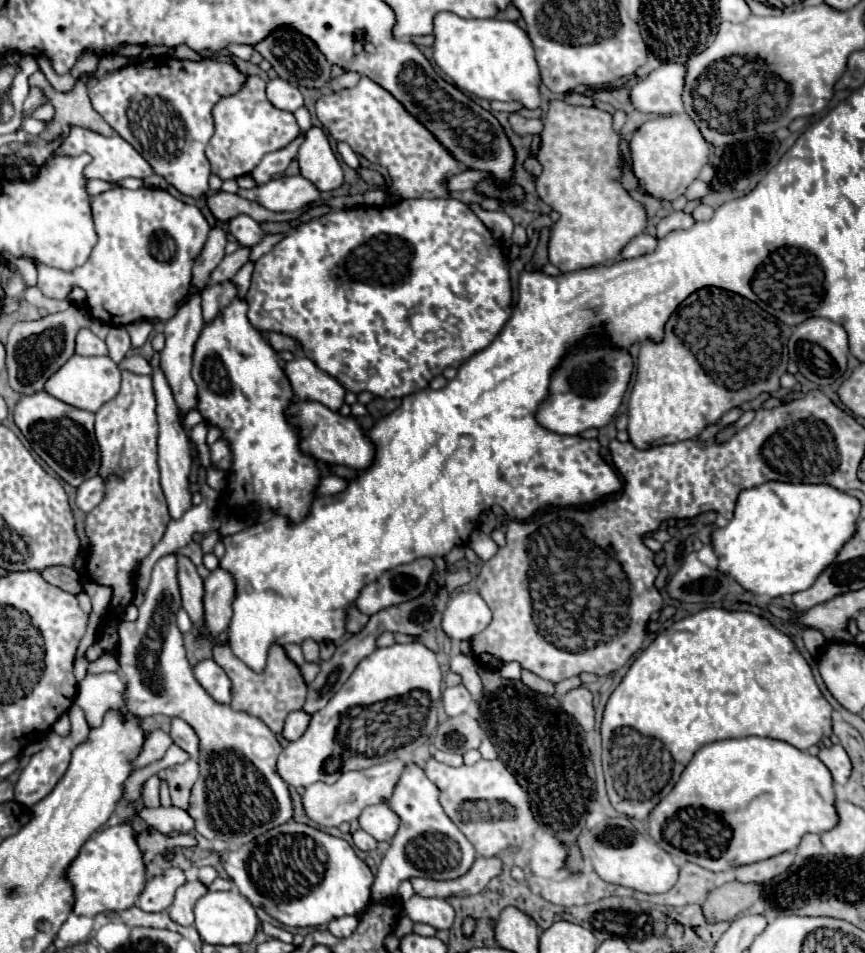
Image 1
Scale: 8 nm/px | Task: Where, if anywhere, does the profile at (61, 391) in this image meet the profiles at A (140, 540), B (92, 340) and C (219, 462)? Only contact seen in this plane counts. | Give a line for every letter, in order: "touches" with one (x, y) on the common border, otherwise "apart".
A: touches (115, 396)
B: touches (90, 355)
C: apart

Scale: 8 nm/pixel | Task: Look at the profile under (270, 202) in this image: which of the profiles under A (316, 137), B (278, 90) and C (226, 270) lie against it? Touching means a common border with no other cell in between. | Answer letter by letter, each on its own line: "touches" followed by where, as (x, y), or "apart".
A: touches (311, 183)
B: apart
C: apart

